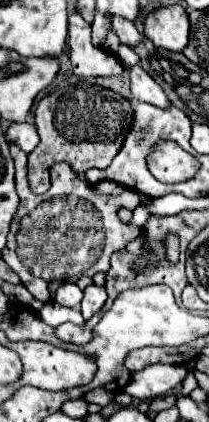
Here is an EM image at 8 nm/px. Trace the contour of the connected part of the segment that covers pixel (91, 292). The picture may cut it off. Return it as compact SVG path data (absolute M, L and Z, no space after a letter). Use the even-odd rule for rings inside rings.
M95 284L87 286L87 288L83 290L83 300L81 300L81 314L83 314L83 318L89 320L95 312L99 312L101 306L105 304L105 300L107 300L105 288L95 286Z

